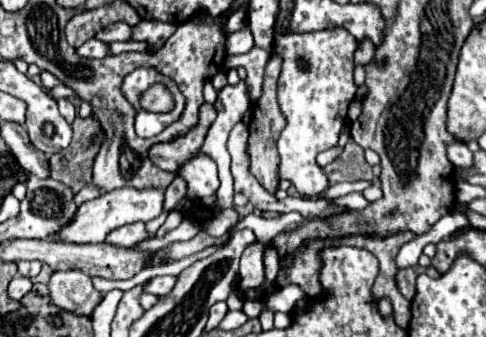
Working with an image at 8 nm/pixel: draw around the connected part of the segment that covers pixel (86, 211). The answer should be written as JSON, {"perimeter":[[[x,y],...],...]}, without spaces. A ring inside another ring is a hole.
{"perimeter":[[[121,187],[109,193],[99,195],[97,199],[85,201],[77,207],[77,213],[73,215],[73,221],[57,233],[57,237],[49,237],[53,241],[63,241],[63,243],[101,243],[105,235],[125,223],[135,223],[135,221],[151,221],[163,213],[163,191],[159,189],[133,189],[133,187]]]}

